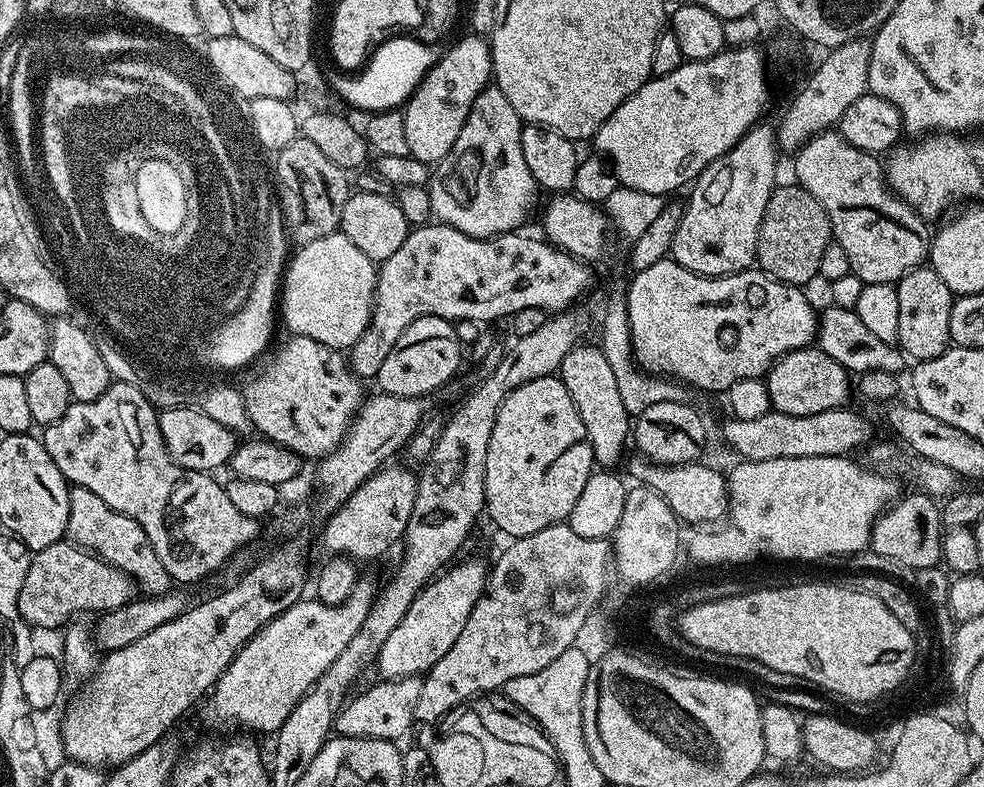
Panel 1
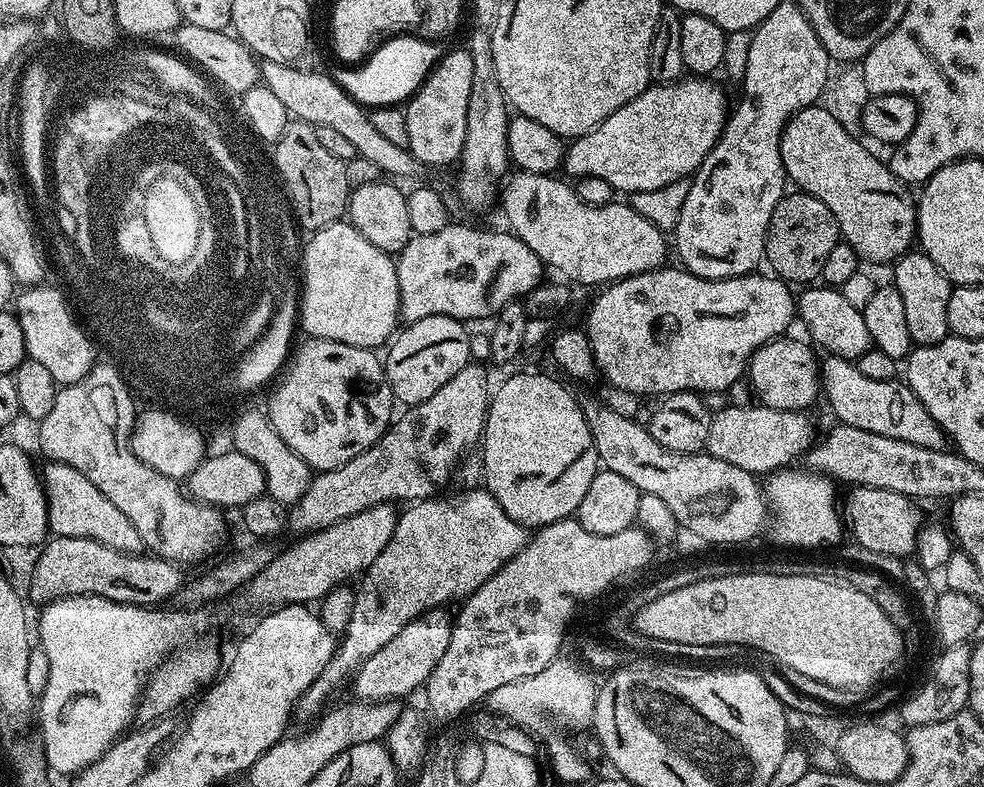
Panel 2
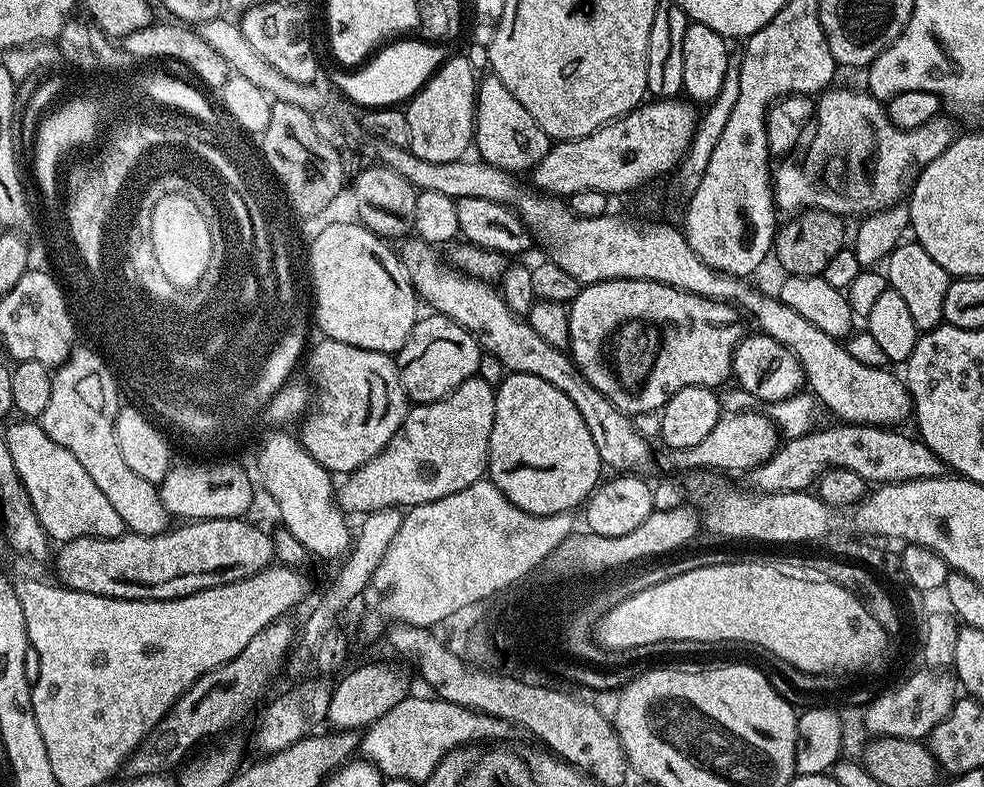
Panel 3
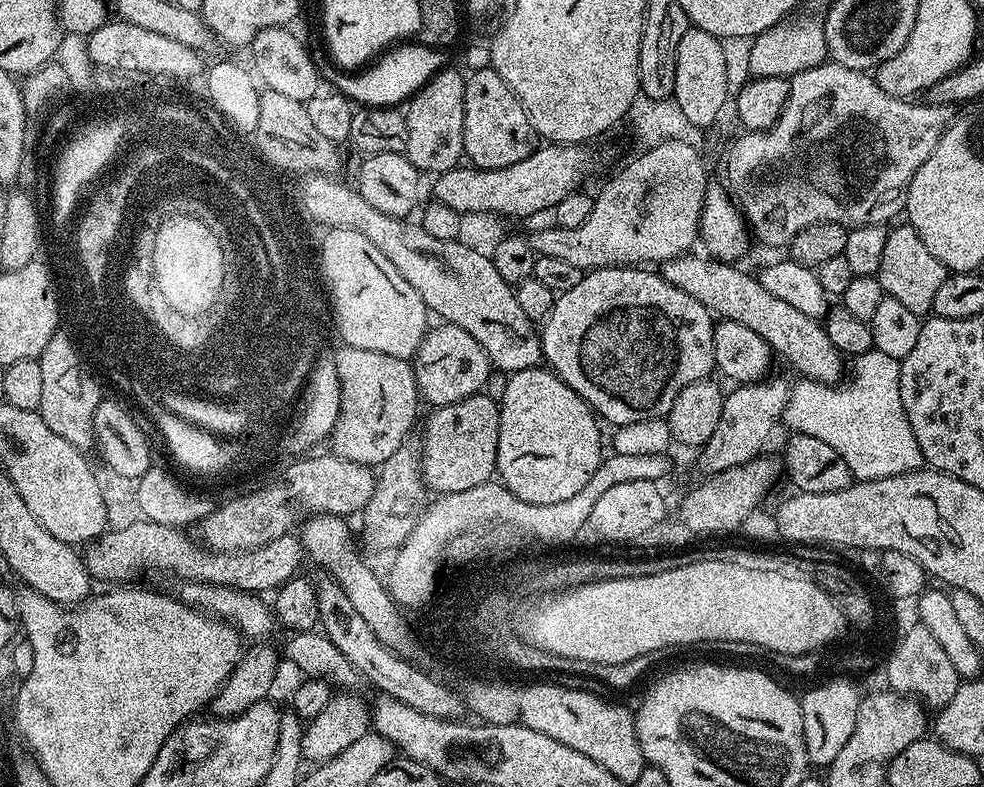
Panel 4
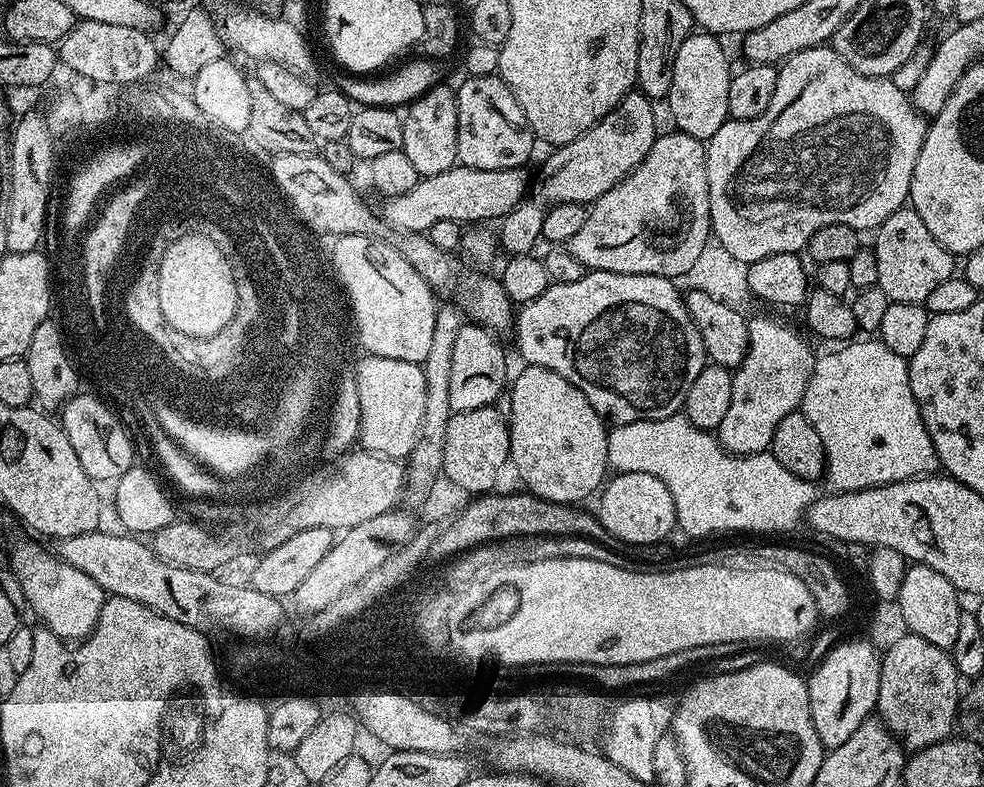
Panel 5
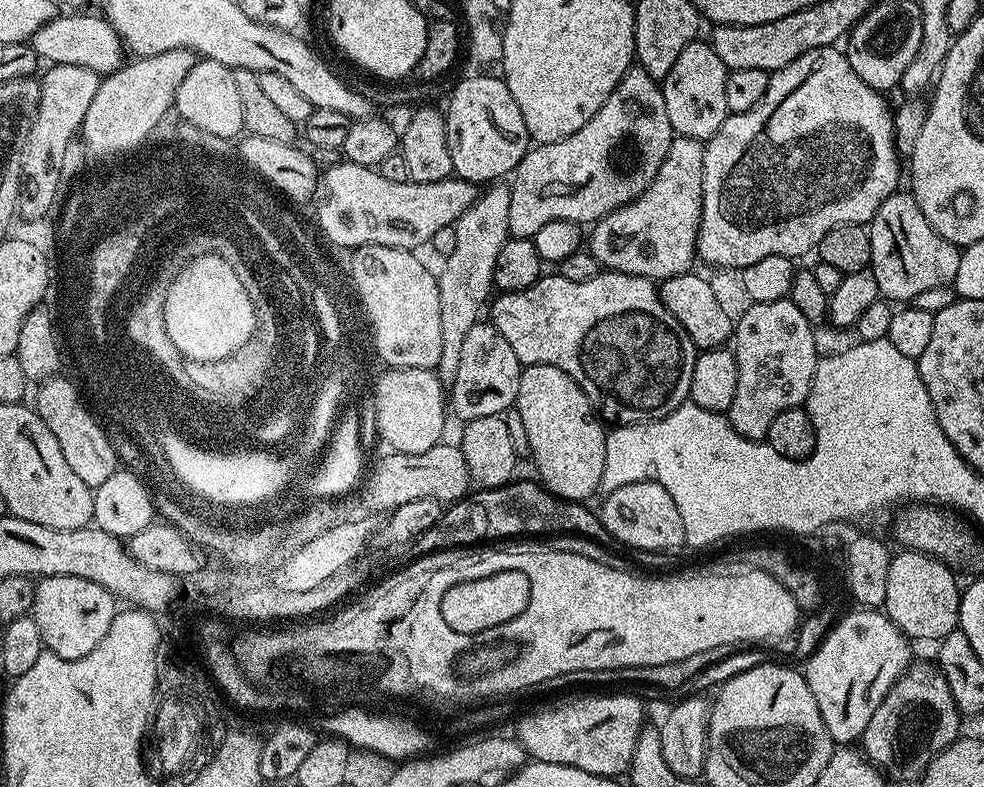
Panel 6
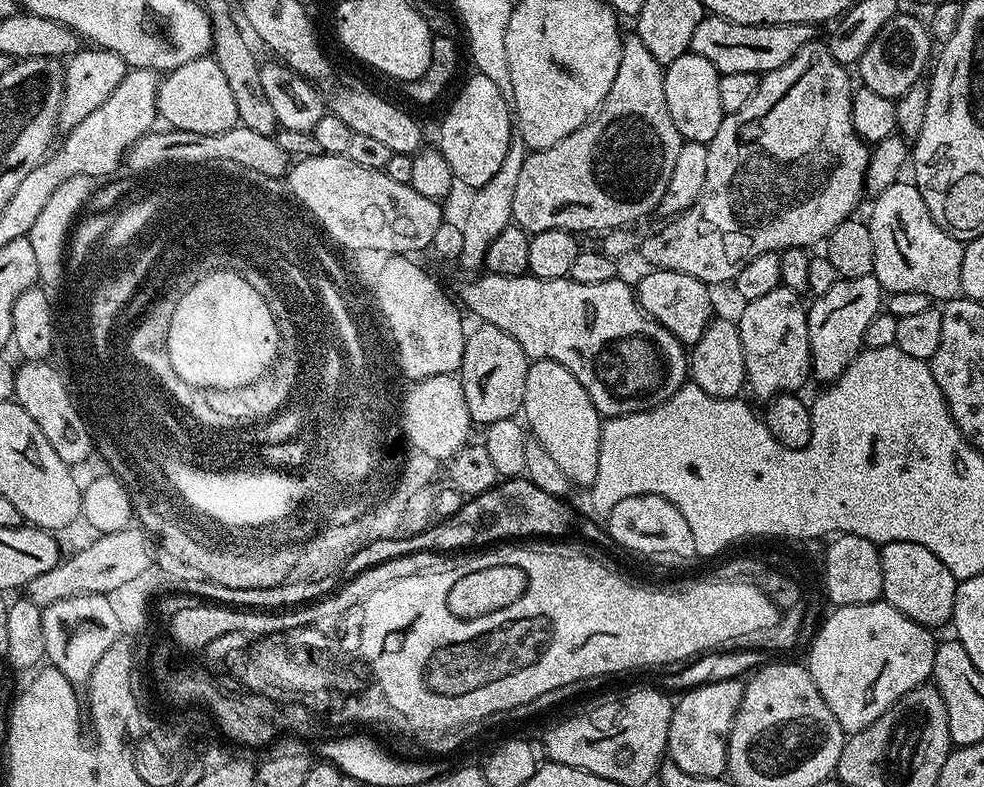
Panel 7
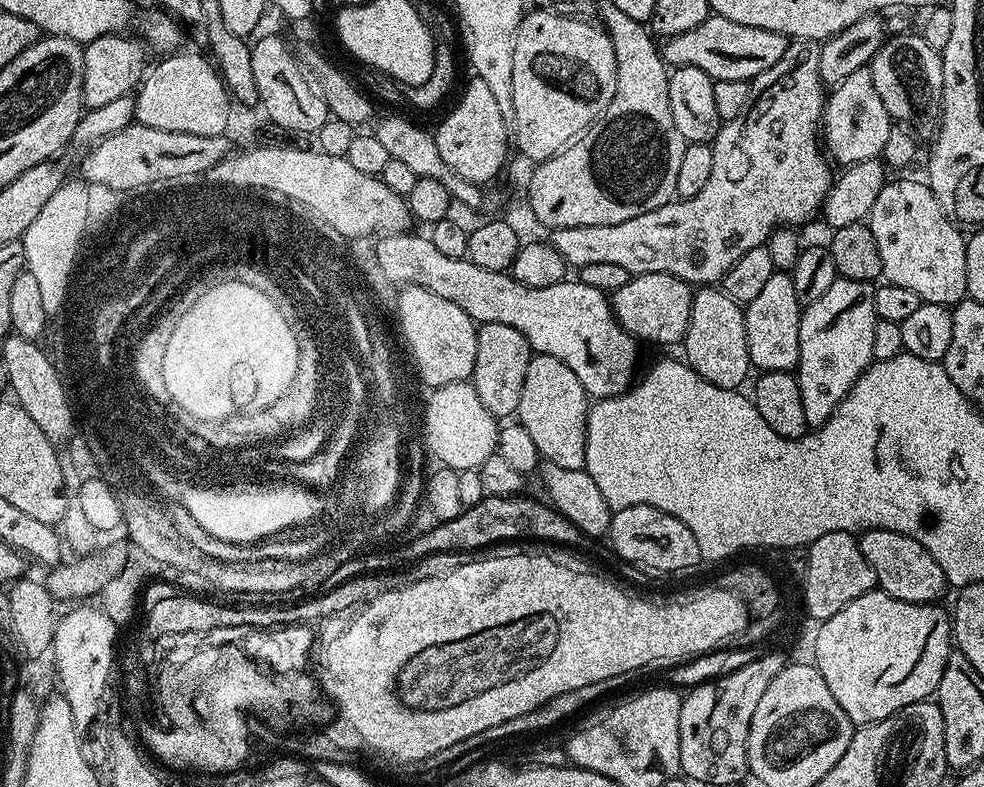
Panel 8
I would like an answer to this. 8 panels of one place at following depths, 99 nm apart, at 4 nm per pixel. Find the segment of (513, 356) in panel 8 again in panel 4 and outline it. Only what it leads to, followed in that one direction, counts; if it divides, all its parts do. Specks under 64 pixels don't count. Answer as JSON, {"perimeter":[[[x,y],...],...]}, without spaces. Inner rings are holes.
{"perimeter":[[[440,322],[429,327],[414,357],[416,387],[419,395],[429,400],[429,405],[441,408],[454,402],[462,402],[467,396],[484,392],[484,383],[494,371],[486,350],[458,326]]]}

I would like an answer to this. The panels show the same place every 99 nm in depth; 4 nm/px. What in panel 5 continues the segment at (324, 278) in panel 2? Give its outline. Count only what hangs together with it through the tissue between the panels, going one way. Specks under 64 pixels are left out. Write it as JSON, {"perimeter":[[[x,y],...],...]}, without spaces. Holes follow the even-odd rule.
{"perimeter":[[[341,236],[333,244],[336,245],[330,248],[330,253],[333,256],[334,270],[340,271],[340,276],[343,276],[344,284],[347,284],[355,301],[357,319],[354,332],[363,351],[371,356],[423,365],[430,350],[430,341],[434,339],[434,318],[438,307],[438,300],[431,286],[424,281],[422,274],[418,274],[418,270],[414,270],[414,266],[410,266],[410,262],[406,262],[406,258],[400,256],[395,243],[387,244],[384,238]]]}

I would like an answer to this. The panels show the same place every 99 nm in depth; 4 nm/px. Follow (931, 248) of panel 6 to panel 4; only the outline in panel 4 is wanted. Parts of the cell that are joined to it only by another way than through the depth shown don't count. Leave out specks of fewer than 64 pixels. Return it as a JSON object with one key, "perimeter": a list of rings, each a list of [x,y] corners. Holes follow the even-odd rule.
{"perimeter":[[[904,222],[901,228],[892,228],[886,238],[886,246],[882,249],[882,266],[878,273],[885,296],[898,298],[902,306],[914,310],[914,314],[921,318],[927,317],[934,306],[934,296],[942,287],[942,282],[949,276],[947,268],[926,250],[922,238],[912,229],[912,225]]]}

